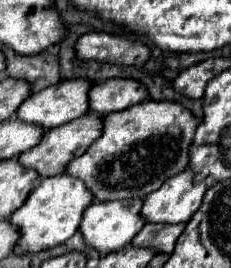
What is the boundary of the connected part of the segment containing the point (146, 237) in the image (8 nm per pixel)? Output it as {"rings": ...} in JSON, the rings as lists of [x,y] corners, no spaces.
{"rings":[[[146,224],[136,238],[132,240],[134,246],[154,246],[158,252],[172,252],[182,228],[186,224]]]}

